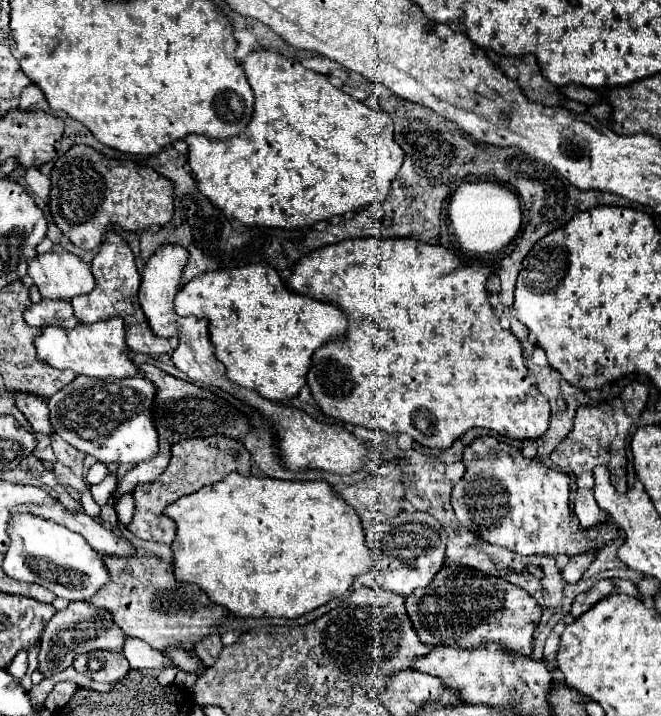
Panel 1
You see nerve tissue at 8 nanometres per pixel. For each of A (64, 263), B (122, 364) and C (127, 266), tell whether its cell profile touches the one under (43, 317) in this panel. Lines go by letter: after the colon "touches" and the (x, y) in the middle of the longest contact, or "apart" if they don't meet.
A: touches (57, 298)
B: touches (60, 326)
C: touches (73, 312)

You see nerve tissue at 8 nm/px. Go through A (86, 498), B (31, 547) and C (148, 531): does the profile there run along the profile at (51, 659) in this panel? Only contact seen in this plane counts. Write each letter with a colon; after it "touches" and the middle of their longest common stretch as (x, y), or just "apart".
A: apart
B: touches (79, 600)
C: apart

